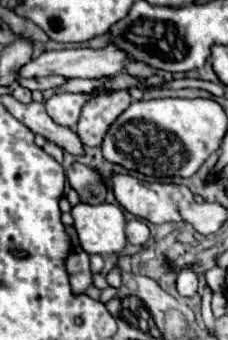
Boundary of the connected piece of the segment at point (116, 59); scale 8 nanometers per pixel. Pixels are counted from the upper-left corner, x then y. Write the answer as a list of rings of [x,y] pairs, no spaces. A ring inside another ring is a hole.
[[[108,45],[104,49],[60,49],[60,51],[44,51],[36,59],[28,61],[24,67],[18,71],[18,79],[24,77],[44,77],[44,75],[60,75],[66,79],[80,77],[80,79],[98,79],[106,75],[116,75],[124,67],[126,53],[116,49],[114,45]]]

